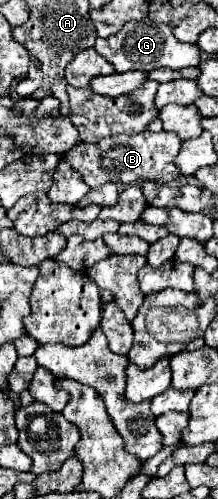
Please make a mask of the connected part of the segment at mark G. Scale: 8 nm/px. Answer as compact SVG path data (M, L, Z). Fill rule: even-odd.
M140 20L140 22L128 22L120 32L116 32L110 38L96 38L94 44L96 52L100 52L114 68L116 72L128 72L128 70L140 70L148 74L156 68L186 68L186 66L198 66L200 64L200 48L196 44L184 44L172 36L172 30L168 24L158 24L152 20Z

